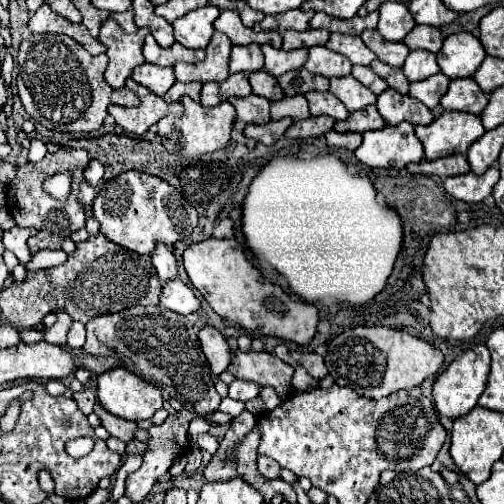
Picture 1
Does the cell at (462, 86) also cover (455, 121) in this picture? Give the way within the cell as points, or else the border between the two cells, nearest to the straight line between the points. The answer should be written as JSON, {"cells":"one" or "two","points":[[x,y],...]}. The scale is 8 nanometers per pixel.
{"cells":"two","points":[[446,111],[461,111],[480,115]]}

